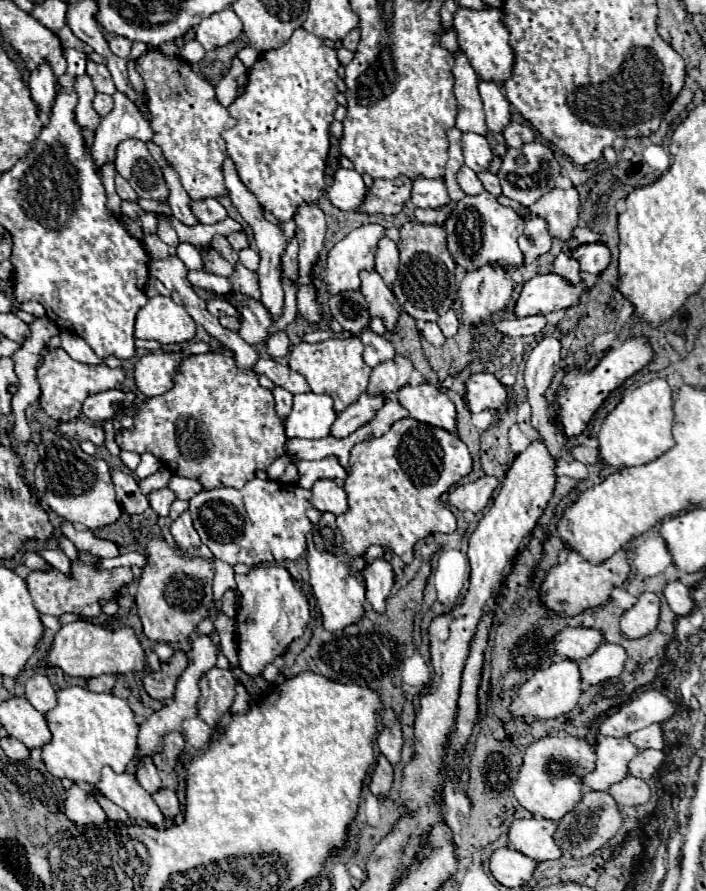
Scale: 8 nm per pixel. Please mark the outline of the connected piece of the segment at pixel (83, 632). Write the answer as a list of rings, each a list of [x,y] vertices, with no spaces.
[[[86,620],[66,624],[56,632],[54,644],[48,652],[48,662],[56,668],[62,668],[66,674],[80,678],[92,678],[102,674],[130,674],[148,668],[144,648],[132,628],[124,626],[112,632],[102,628],[100,624]]]

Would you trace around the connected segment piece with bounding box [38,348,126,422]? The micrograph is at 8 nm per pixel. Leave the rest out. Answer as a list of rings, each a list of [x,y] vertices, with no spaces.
[[[56,348],[48,350],[42,366],[38,368],[38,384],[40,384],[40,406],[54,420],[74,420],[80,414],[82,402],[100,390],[110,390],[122,386],[126,378],[126,370],[122,366],[108,368],[104,364],[84,364],[68,356],[66,350]]]

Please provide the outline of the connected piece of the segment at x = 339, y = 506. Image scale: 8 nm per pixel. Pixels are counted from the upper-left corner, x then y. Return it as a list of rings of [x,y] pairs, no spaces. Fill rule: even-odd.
[[[320,480],[312,486],[312,504],[320,512],[332,512],[332,514],[348,512],[346,492],[334,480]]]

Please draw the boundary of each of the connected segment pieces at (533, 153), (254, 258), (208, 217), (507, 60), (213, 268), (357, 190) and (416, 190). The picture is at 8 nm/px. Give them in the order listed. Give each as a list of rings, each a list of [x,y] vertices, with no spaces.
[[[530,142],[524,144],[522,148],[510,148],[508,154],[504,156],[502,168],[498,172],[500,184],[502,184],[502,194],[506,194],[508,198],[520,202],[522,206],[530,206],[534,204],[540,196],[544,196],[546,192],[550,192],[556,184],[556,178],[560,176],[560,166],[552,154],[552,150],[540,142]]]
[[[244,248],[244,250],[238,252],[238,256],[240,256],[240,262],[242,262],[248,270],[258,270],[260,256],[258,256],[256,250],[252,250],[252,248]]]
[[[204,198],[204,202],[190,200],[190,206],[192,206],[192,214],[202,224],[214,224],[226,218],[226,210],[216,198]]]
[[[458,8],[454,14],[454,30],[458,34],[458,44],[462,52],[466,54],[468,62],[476,70],[476,74],[486,82],[504,84],[512,76],[514,66],[514,50],[508,44],[510,34],[504,26],[504,14],[498,8],[486,8],[486,10],[470,10],[470,8]]]
[[[198,246],[198,250],[200,250],[200,254],[202,254],[202,260],[204,260],[204,266],[206,266],[208,272],[230,278],[230,274],[234,272],[234,266],[232,266],[230,262],[226,262],[216,250],[212,250],[212,248],[208,248],[208,246]]]
[[[340,168],[334,174],[332,186],[328,188],[328,198],[336,208],[356,212],[366,198],[366,186],[362,182],[362,176],[356,170]]]
[[[418,178],[412,186],[412,204],[418,208],[440,208],[448,202],[448,192],[444,180],[426,180]]]

